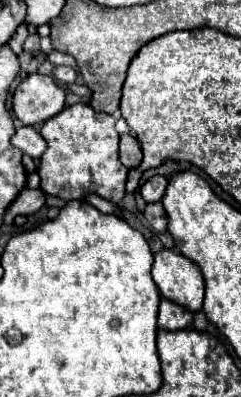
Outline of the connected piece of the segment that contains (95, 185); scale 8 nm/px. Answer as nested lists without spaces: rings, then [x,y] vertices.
[[[88,104],[66,106],[52,120],[44,122],[40,134],[48,142],[48,148],[42,154],[38,168],[42,178],[40,188],[62,200],[84,200],[88,194],[96,194],[112,204],[118,204],[126,194],[128,168],[124,168],[118,160],[120,134],[114,124],[114,116],[96,112]]]

